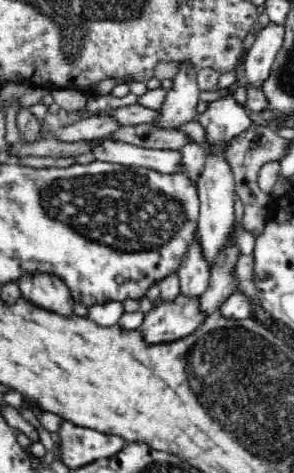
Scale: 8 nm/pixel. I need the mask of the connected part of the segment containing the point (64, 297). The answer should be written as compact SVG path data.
M27 275L18 282L23 297L33 305L63 317L73 313L74 300L69 287L53 275Z

